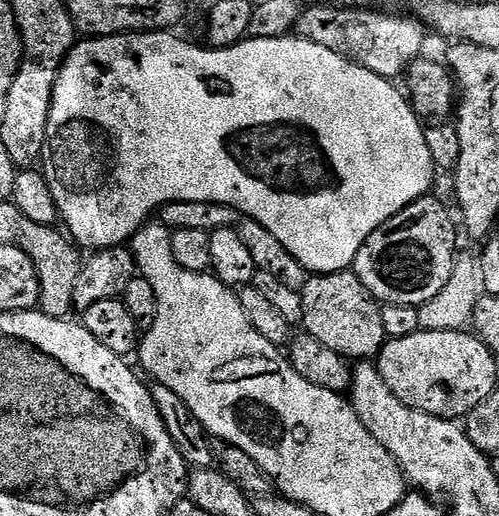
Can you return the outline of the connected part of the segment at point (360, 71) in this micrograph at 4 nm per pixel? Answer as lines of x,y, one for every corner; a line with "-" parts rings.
159,30
157,32
123,34
121,36
86,38
81,42
75,43
74,47
71,48
68,55
66,55
66,61
63,62
62,68
58,71
58,77
56,78
54,89
52,90
48,126
46,127
46,144
42,147
40,157
40,171
42,175
46,177
48,190
51,191
51,200
55,203
55,209
58,211
57,219
61,221
62,224
63,222
66,223
67,229
65,228
65,231
68,233
69,239
73,241
79,249
97,250
125,245
127,241
133,237
134,233
153,217
150,215
152,215
154,211
155,215
159,210
165,208
167,204
212,202
213,204
223,204
229,208
235,208
243,217
260,222
260,226
267,228
267,230
282,243
284,250
288,250
288,254
292,254
292,258
296,258
296,262
302,264
307,273
325,274
328,272
345,272
353,265
356,254
360,250
360,246
364,246
364,242
368,238
368,234
372,234
372,230
376,230
381,224
388,222
388,218
392,218
400,210
404,210
413,200
421,200
423,196
431,191
430,183
434,180
436,167
426,146
424,128
418,125
418,123
420,123
419,117
416,115
414,109
410,107
407,97
403,95
403,93
401,96
401,94
393,88
394,84
391,83
389,79
369,72
368,69
364,69
360,65
346,60
340,54
325,49
324,46
317,45
316,42
299,39
298,36
294,34
277,36
276,38
245,38
237,44
232,45
230,48
213,48
209,46
197,48
196,45
189,44
188,41
181,40
178,36
170,35
174,34
166,30

